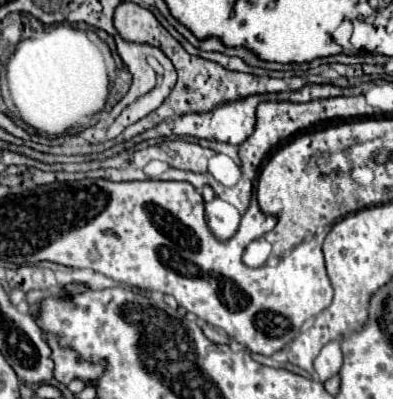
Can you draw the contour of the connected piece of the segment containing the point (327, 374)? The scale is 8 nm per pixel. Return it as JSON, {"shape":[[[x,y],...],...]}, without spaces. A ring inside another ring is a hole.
{"shape":[[[329,341],[321,353],[317,355],[315,359],[315,373],[317,373],[317,379],[321,383],[325,383],[327,379],[331,379],[333,375],[339,373],[343,365],[343,353],[341,353],[341,345],[339,341]]]}

